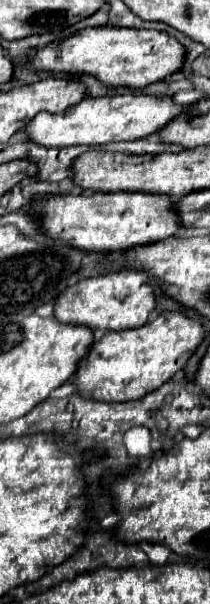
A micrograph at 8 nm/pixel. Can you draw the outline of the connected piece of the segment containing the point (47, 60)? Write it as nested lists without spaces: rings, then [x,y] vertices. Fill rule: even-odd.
[[[98,26],[80,30],[62,42],[52,42],[48,46],[38,48],[32,54],[28,68],[34,72],[46,70],[46,72],[88,74],[110,88],[126,86],[132,90],[140,90],[152,82],[158,82],[178,72],[182,62],[184,62],[184,48],[164,32]]]

